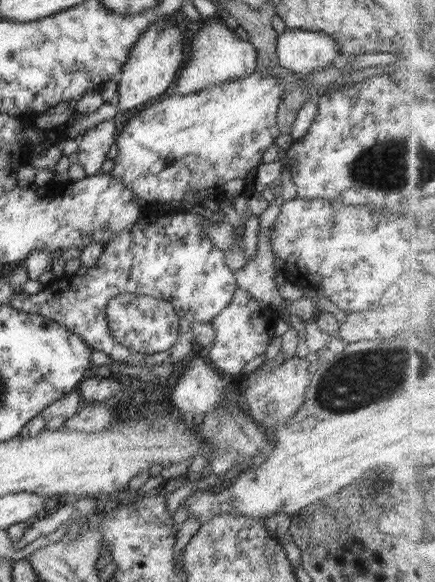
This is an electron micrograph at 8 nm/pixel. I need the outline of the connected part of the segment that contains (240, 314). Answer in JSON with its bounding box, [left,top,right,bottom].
[208,288,278,379]

